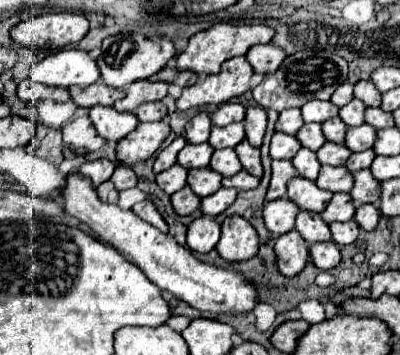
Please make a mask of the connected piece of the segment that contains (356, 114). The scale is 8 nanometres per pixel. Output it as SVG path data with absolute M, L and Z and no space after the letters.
M354 98L350 104L340 108L338 116L346 126L360 126L360 124L364 124L364 110L366 110L364 104L358 102L358 98Z

